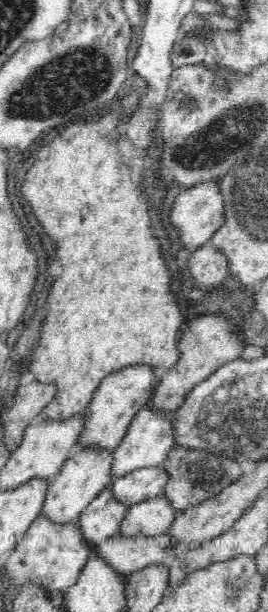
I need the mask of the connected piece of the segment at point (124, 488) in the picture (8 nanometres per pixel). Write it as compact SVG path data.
M161 466L137 469L109 484L112 500L122 506L133 506L163 495L168 476Z

